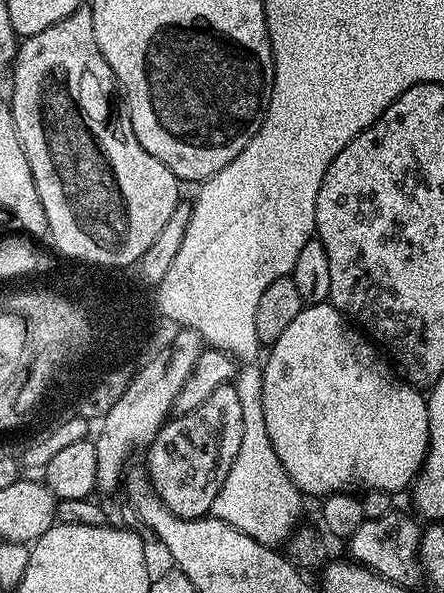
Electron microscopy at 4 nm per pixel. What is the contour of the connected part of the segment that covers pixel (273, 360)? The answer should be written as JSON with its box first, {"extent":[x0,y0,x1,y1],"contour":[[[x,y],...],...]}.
{"extent":[262,302,428,497],"contour":[[[331,302],[305,306],[269,351],[262,363],[266,433],[270,433],[270,445],[274,445],[278,461],[282,461],[290,481],[301,493],[323,497],[366,491],[407,492],[411,488],[428,455],[427,398],[397,374],[393,364],[349,322],[344,312]]]}

